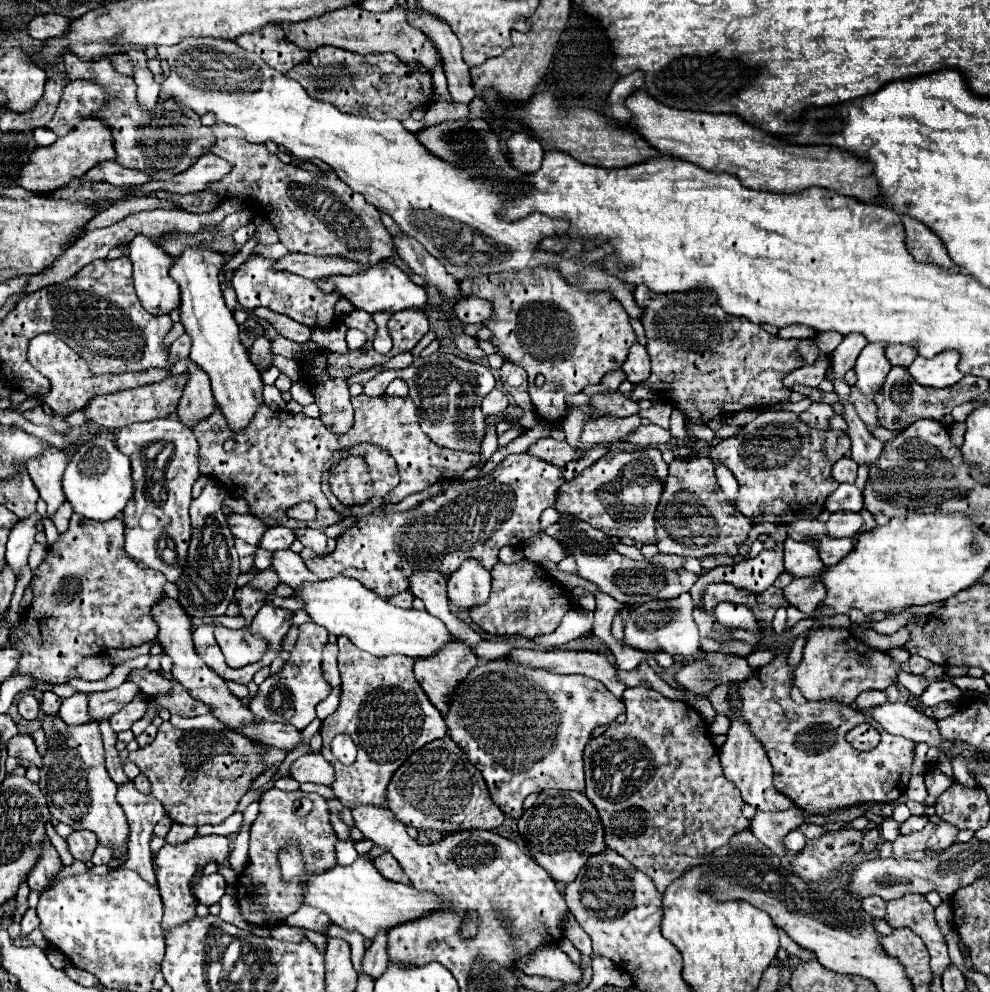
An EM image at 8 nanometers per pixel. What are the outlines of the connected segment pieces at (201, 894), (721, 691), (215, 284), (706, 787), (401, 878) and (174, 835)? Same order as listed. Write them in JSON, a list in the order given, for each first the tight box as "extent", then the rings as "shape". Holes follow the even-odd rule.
[{"extent":[193,872,225,906],"shape":[[[219,872],[209,874],[209,876],[201,874],[193,886],[193,892],[199,904],[205,904],[205,906],[217,904],[221,896],[225,894],[225,878]]]},{"extent":[709,684,733,720],"shape":[[[723,684],[723,686],[715,688],[715,692],[711,692],[711,696],[709,696],[713,708],[715,708],[719,714],[725,714],[729,720],[731,720],[733,712],[731,712],[731,708],[727,706],[727,694],[731,694],[731,692],[733,692],[733,688],[731,688],[729,684]]]},{"extent":[169,248,263,432],"shape":[[[187,248],[183,256],[175,260],[169,274],[181,288],[181,324],[193,342],[189,358],[209,374],[215,402],[223,412],[227,426],[233,432],[243,432],[253,420],[259,404],[263,404],[263,382],[247,348],[239,340],[239,326],[233,312],[225,306],[223,290],[219,288],[219,270],[223,264],[225,258],[209,248]]]},{"extent":[585,684,749,894],"shape":[[[645,684],[627,688],[623,702],[627,706],[625,724],[609,726],[603,736],[593,738],[585,746],[585,796],[601,814],[607,846],[625,856],[637,870],[645,872],[663,894],[675,878],[687,868],[697,866],[705,854],[727,844],[735,832],[747,830],[749,820],[741,816],[741,792],[723,776],[719,752],[699,712],[681,700],[661,696]],[[621,812],[631,812],[631,816],[627,820],[615,820]]]},{"extent":[373,852,409,884],"shape":[[[385,852],[385,854],[381,854],[379,858],[375,858],[373,864],[375,864],[375,868],[381,872],[381,876],[385,876],[387,880],[391,880],[391,882],[401,882],[401,884],[409,884],[407,874],[403,872],[403,868],[399,866],[399,862],[393,858],[391,852]]]},{"extent":[167,824,197,844],"shape":[[[173,824],[169,834],[167,834],[167,842],[169,844],[183,844],[187,840],[191,840],[197,834],[195,826],[183,826],[183,824]]]}]

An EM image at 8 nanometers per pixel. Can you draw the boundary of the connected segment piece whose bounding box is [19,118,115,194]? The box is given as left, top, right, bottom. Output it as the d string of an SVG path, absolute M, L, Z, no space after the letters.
M85 118L81 120L67 136L57 138L51 146L37 146L29 158L29 164L21 170L19 186L31 192L51 194L63 186L67 186L73 178L83 176L87 170L91 170L95 164L113 160L115 150L111 144L111 130L97 118Z

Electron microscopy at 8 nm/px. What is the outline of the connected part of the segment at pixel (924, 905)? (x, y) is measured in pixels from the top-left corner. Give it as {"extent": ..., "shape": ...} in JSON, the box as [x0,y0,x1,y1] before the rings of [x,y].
{"extent":[885,894,951,976],"shape":[[[907,894],[903,898],[887,902],[885,920],[891,928],[911,928],[929,950],[931,972],[939,976],[945,972],[951,960],[947,954],[945,940],[933,918],[933,906],[927,902],[925,896]]]}

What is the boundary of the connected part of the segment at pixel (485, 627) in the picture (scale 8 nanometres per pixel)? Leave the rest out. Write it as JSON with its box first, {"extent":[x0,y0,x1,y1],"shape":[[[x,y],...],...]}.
{"extent":[469,560,577,638],"shape":[[[521,560],[515,564],[503,564],[497,562],[491,570],[493,588],[489,604],[473,608],[469,612],[471,620],[487,634],[491,636],[523,636],[523,638],[535,638],[541,634],[551,634],[561,624],[561,618],[577,608],[571,600],[571,594],[553,582],[539,564]]]}

